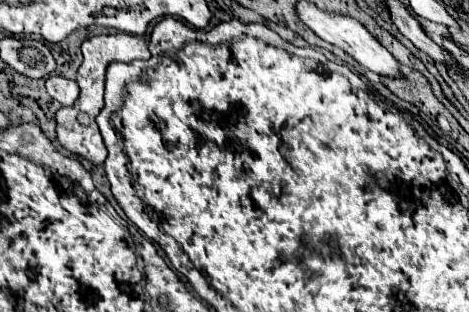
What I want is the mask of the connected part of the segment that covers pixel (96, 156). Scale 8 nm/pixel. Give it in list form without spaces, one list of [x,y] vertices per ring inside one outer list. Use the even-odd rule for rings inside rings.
[[[115,33],[115,35],[99,35],[87,39],[83,45],[83,63],[77,71],[77,85],[81,89],[79,99],[71,107],[61,107],[57,111],[57,139],[59,143],[75,155],[81,155],[89,159],[95,165],[101,165],[107,157],[107,149],[103,145],[101,133],[97,129],[95,117],[103,109],[103,79],[105,79],[105,69],[111,61],[137,61],[137,59],[147,59],[149,49],[143,37],[127,35],[127,33]]]

